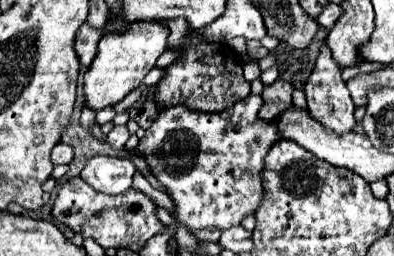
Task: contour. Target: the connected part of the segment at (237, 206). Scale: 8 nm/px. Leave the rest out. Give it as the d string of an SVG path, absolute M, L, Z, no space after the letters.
M251 94L245 100L237 102L233 108L227 108L217 114L189 112L189 108L185 106L165 108L159 112L151 128L147 128L145 138L141 138L139 150L145 154L145 160L149 162L157 180L171 194L175 202L177 222L183 224L187 230L199 230L205 226L217 226L221 230L227 230L231 226L241 224L247 214L255 214L257 206L261 204L263 158L267 156L269 148L281 140L273 122L263 122L257 118L261 104L261 96Z

